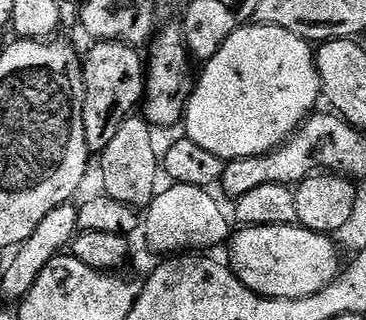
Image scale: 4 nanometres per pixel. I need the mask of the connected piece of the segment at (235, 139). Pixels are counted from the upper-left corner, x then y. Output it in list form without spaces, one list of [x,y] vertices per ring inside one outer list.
[[[246,25],[240,27],[225,44],[204,64],[205,72],[200,72],[196,80],[193,96],[185,110],[184,134],[195,145],[215,153],[223,160],[246,159],[256,155],[266,155],[280,147],[314,110],[322,98],[321,78],[317,72],[317,61],[310,40],[300,39],[282,27]]]

